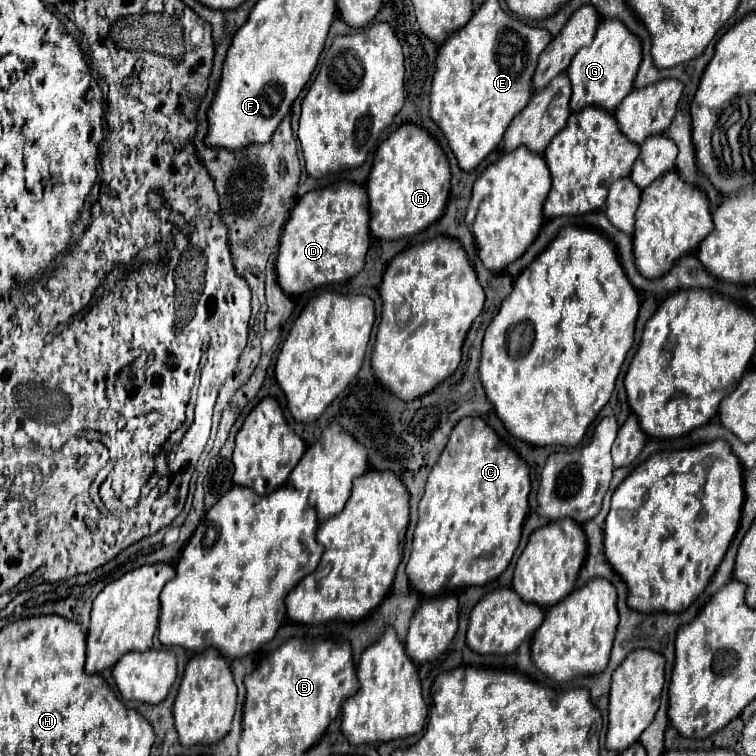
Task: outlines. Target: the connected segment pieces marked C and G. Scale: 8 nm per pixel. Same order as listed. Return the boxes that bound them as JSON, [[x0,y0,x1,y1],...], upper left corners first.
[[407,417,531,595],[567,19,641,111]]

